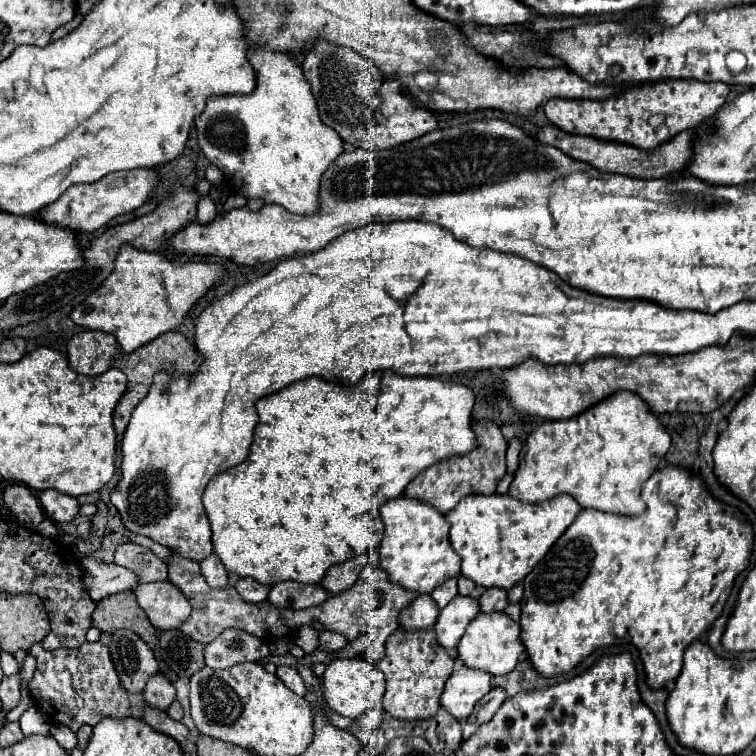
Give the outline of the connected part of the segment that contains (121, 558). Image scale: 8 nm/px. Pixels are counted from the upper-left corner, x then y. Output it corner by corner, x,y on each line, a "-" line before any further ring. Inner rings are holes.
137,543
119,545
115,551
115,563
131,569
139,577
139,583
167,579
167,563

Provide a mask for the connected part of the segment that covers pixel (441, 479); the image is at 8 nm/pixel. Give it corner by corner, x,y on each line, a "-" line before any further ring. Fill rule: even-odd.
473,423
473,433
477,437
477,447
473,451
469,451
467,455
455,455
455,457
443,459
439,463
433,463
407,485
405,495
413,497
413,499
423,499
423,501
431,503
439,513
445,515
459,503
459,499
463,499
467,495
495,493
499,481
503,479
503,475
507,471
507,467
505,467
507,441
495,423

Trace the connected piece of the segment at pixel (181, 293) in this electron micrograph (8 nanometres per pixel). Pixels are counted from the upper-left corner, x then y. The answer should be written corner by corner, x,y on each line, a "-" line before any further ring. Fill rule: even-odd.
127,243
119,249
113,273
97,291
77,305
69,317
85,329
115,335
121,349
133,353
147,341
179,329
195,303
223,279
227,279
227,269
221,263
175,261
161,253
141,251

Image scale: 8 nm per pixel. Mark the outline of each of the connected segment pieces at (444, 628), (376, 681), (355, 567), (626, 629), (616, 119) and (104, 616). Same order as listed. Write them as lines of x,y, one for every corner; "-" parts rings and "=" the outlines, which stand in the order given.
457,595
445,609
441,609
439,619
435,623
437,641
445,649
457,647
459,639
465,633
469,621
479,613
479,603
473,597
=
363,657
331,661
321,679
323,679
323,691
325,691
323,695
327,705
343,717
357,719
369,709
377,709
377,711
383,709
381,697
385,691
385,677
375,665
371,665
371,662
=
369,551
369,553
363,553
363,555
355,555
343,563
337,563
333,565
327,575
323,577
321,585
329,591
329,593
341,593
345,589
349,589
355,579
363,573
363,569
367,565
379,565
379,557
375,551
=
665,465
661,469
657,469
643,485
643,501
647,503
647,511
639,517
623,517
623,515
613,515
613,513
603,513
597,509
581,509
581,513
575,517
575,521
569,525
569,529
553,543
553,547
547,551
545,559
539,561
535,565
535,569
523,579
523,599
521,599
521,641
529,651
529,659
533,663
533,667
549,677
549,675
559,675
559,673
567,673
571,671
583,657
587,657
589,653
593,653
599,647
605,645
613,645
613,643
633,643
643,659
645,665
645,675
647,681
651,685
651,689
659,689
665,687
667,681
675,679
681,673
683,667
683,651
685,647
703,637
709,627
713,625
713,621
721,615
725,601
733,589
733,581
735,577
749,565
751,559
751,549
753,549
753,539
755,539
755,531
753,527
747,527
747,517
743,513
739,513
737,507
725,505
721,501
717,501
709,491
705,481
691,473
689,469
681,467
681,465
=
665,79
653,85
639,85
619,97
605,101
551,99
545,103
547,119
573,135
589,135
605,141
619,141
639,149
655,149
685,129
701,125
713,117
727,101
727,83
703,83
695,79
=
123,591
101,599
97,603
97,609
93,611
93,627
109,633
117,629
131,629
143,641
147,641
147,645
155,653
159,653
157,629
151,625
149,617
139,607
133,591

